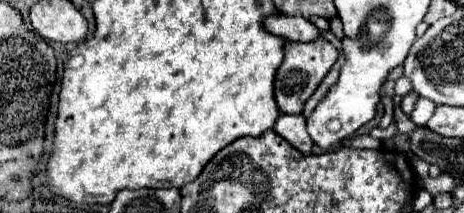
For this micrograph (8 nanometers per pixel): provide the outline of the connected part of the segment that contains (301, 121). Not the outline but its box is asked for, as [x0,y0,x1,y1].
[273,114,313,154]

